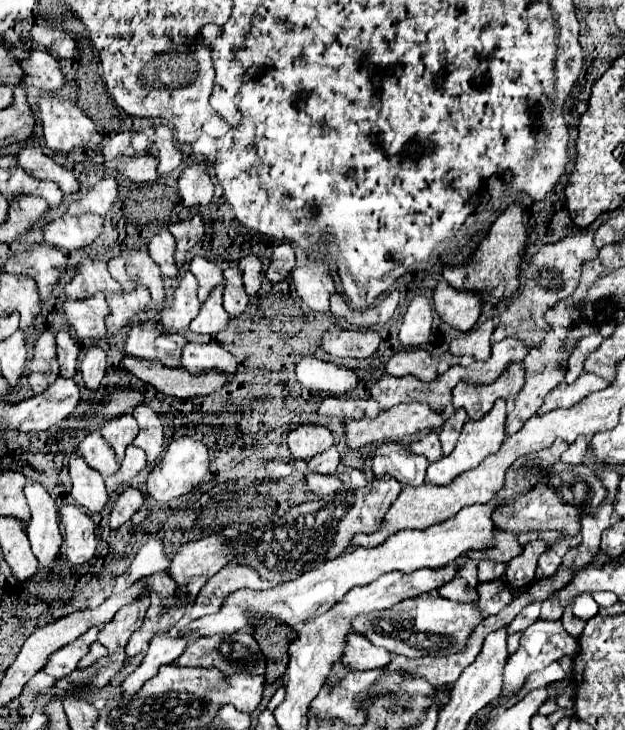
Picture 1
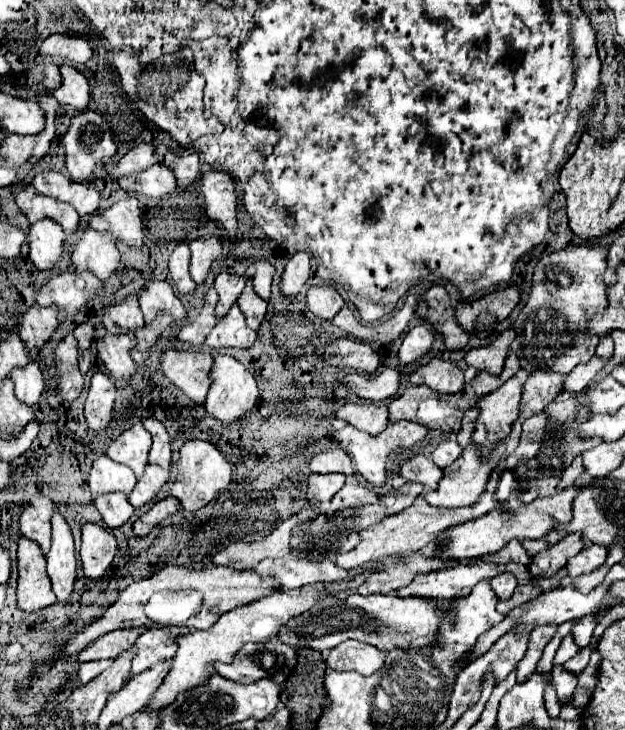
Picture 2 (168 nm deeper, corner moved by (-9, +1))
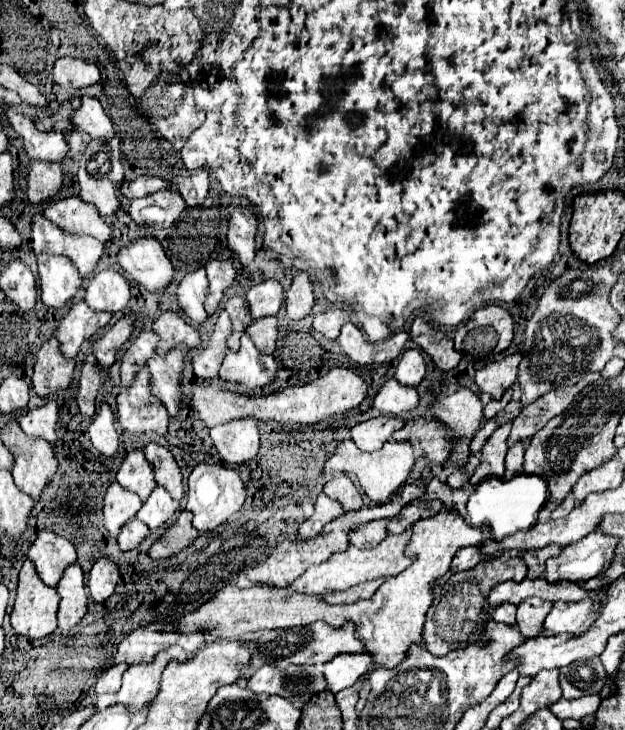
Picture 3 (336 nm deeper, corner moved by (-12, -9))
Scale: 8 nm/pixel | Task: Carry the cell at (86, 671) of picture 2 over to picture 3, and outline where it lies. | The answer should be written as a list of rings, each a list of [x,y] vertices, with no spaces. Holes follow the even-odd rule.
[[[116,664],[116,666],[106,668],[106,670],[98,676],[98,680],[96,680],[96,684],[94,684],[96,694],[114,694],[114,692],[118,692],[118,688],[120,688],[120,678],[122,678],[122,674],[124,674],[126,668],[128,668],[126,664]]]

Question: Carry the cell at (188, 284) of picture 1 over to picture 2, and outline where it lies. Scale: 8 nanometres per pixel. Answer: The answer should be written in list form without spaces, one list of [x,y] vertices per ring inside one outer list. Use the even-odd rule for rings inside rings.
[[[209,288],[205,294],[205,304],[203,304],[203,310],[199,314],[199,320],[183,326],[177,338],[181,342],[191,344],[191,346],[201,346],[205,342],[207,334],[213,330],[213,324],[217,322],[215,320],[215,306],[217,306],[217,290]]]

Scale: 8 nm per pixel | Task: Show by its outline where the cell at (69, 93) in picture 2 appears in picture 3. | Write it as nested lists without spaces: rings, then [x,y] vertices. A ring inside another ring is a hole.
[[[82,96],[80,98],[82,104],[80,108],[74,110],[72,114],[72,124],[76,128],[82,128],[86,134],[90,134],[92,138],[112,138],[114,130],[112,130],[112,122],[110,118],[104,114],[98,98],[90,98],[90,96]]]

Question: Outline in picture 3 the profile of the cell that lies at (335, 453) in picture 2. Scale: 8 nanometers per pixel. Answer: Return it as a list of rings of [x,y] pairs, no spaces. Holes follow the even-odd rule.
[[[336,476],[330,482],[324,484],[324,494],[332,500],[338,500],[344,506],[344,512],[360,510],[362,508],[362,496],[356,488],[356,484],[348,476]]]

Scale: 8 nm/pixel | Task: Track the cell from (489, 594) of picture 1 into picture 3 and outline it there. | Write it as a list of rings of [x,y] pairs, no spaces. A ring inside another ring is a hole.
[[[526,598],[518,606],[516,628],[524,636],[536,636],[544,626],[544,618],[550,612],[550,608],[552,608],[552,602],[544,602],[540,598]]]

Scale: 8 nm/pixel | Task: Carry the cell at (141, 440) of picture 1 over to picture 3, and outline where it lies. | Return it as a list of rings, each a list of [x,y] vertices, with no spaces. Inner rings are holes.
[[[150,440],[146,446],[144,446],[144,454],[148,458],[148,462],[152,462],[152,468],[154,468],[154,474],[156,474],[156,482],[160,486],[164,486],[174,500],[180,500],[182,494],[184,494],[184,486],[182,486],[182,474],[180,474],[180,468],[172,456],[172,452]]]

